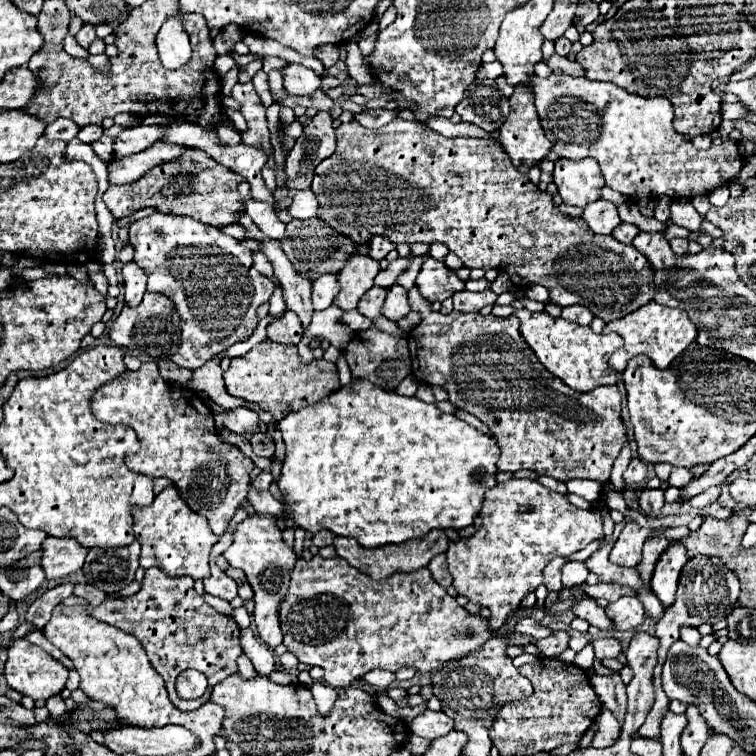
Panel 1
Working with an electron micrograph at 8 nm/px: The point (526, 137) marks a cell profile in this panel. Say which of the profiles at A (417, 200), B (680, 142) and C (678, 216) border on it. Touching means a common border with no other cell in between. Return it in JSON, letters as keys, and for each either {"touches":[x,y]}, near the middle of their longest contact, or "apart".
{"A":{"touches":[509,158]},"B":{"touches":[540,119]},"C":"apart"}

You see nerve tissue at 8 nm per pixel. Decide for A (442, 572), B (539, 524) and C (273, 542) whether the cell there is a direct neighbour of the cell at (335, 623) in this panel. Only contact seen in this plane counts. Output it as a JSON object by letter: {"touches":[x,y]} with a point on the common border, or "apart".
{"A":{"touches":[434,579]},"B":{"touches":[490,626]},"C":{"touches":[283,600]}}

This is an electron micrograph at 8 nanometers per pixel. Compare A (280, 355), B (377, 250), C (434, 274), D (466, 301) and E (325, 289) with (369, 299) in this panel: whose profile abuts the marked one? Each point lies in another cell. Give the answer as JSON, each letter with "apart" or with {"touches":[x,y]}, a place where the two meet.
{"A":"apart","B":"apart","C":"apart","D":"apart","E":"apart"}

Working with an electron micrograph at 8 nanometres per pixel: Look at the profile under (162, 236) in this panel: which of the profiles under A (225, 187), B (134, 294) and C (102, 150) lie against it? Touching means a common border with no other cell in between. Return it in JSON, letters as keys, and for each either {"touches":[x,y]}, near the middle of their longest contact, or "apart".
{"A":{"touches":[188,216]},"B":{"touches":[143,271]},"C":"apart"}

